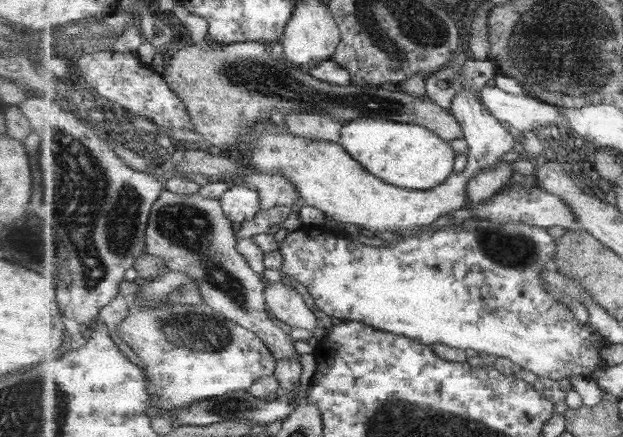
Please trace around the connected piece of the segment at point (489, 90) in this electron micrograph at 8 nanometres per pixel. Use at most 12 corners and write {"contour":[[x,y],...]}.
{"contour":[[497,86],[478,96],[497,120],[520,132],[570,126],[553,106]]}

